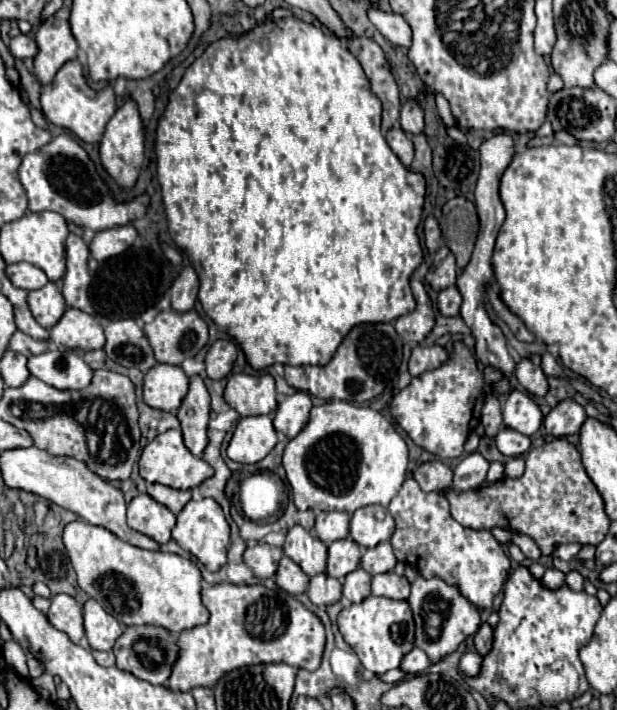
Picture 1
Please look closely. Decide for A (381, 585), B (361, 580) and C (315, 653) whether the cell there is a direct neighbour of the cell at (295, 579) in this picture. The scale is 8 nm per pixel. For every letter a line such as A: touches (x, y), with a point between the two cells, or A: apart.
A: apart
B: apart
C: touches (287, 592)

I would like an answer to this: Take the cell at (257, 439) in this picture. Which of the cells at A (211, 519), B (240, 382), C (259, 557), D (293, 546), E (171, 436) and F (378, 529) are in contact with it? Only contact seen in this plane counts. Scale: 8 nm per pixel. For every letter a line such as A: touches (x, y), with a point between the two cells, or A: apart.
A: apart
B: touches (256, 414)
C: apart
D: apart
E: apart
F: apart

